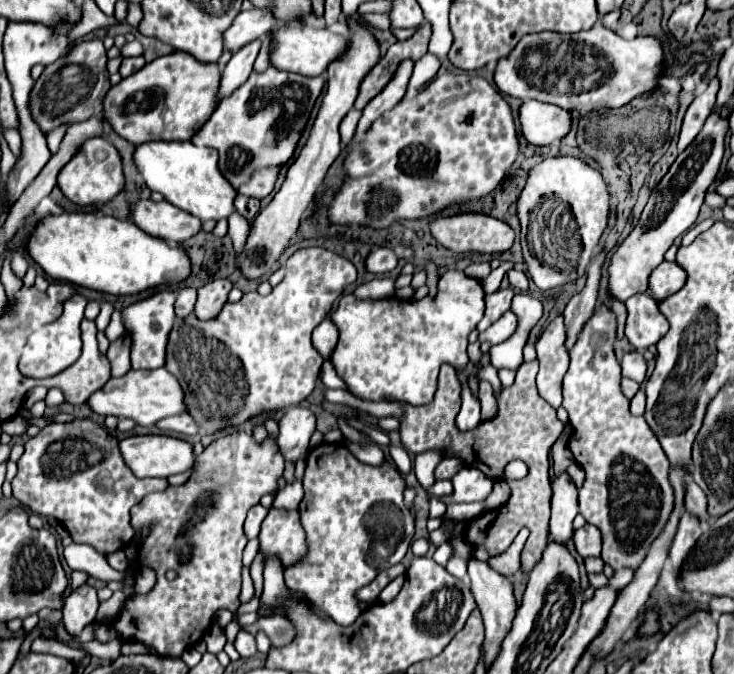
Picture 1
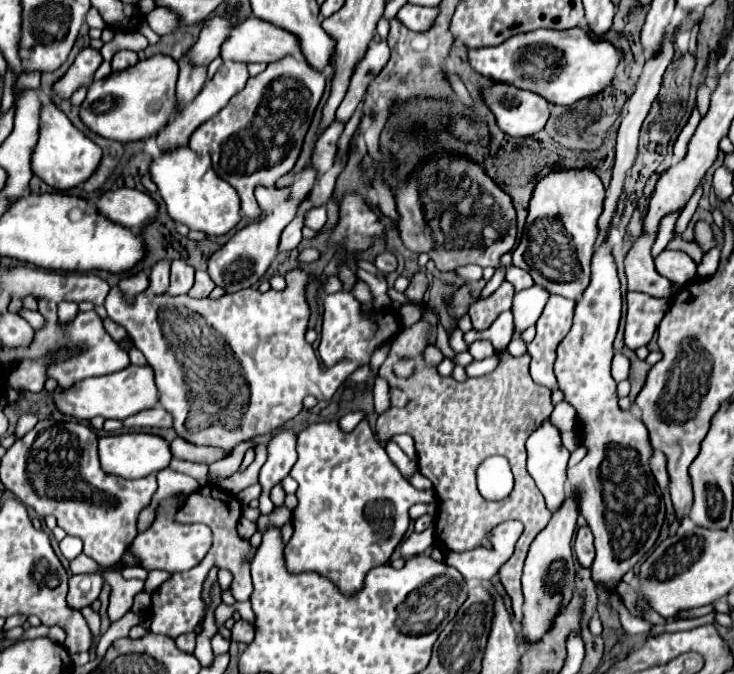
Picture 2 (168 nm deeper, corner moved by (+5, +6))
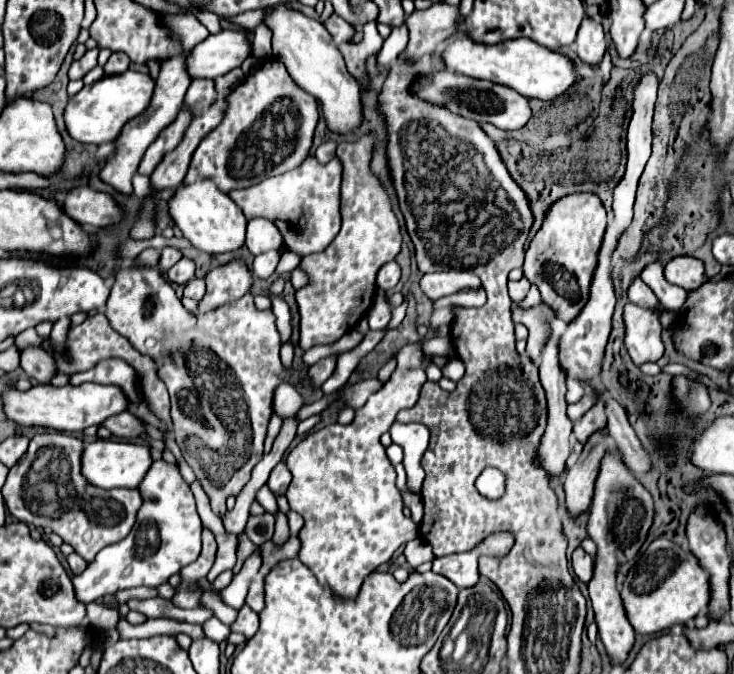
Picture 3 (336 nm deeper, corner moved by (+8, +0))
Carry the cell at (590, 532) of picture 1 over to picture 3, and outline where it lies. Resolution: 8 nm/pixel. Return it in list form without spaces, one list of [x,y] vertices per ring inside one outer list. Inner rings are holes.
[[[577,547],[577,549],[573,551],[571,565],[573,565],[575,575],[577,575],[583,583],[591,581],[591,577],[593,577],[593,559],[591,559],[581,547]]]

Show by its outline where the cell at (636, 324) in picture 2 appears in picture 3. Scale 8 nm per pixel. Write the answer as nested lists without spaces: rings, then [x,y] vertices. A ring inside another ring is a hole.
[[[633,303],[625,305],[625,345],[635,365],[655,363],[663,357],[661,323],[659,313],[653,309],[643,309]]]

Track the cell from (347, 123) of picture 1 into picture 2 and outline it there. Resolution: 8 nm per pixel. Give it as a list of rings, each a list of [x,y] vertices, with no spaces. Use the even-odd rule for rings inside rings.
[[[334,121],[322,133],[322,137],[318,139],[314,155],[312,155],[312,165],[318,171],[318,177],[324,175],[332,167],[332,161],[334,161],[334,155],[336,155],[336,145],[338,145],[338,139],[340,139],[342,131],[344,131],[344,123],[342,121]]]

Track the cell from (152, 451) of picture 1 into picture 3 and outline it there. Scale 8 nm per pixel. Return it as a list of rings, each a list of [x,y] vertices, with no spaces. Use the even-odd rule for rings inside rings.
[[[97,439],[93,443],[87,443],[81,453],[81,475],[91,485],[97,485],[101,489],[133,489],[141,483],[145,473],[149,471],[153,459],[149,455],[147,445],[135,445],[135,443],[119,443],[119,441],[105,441]]]

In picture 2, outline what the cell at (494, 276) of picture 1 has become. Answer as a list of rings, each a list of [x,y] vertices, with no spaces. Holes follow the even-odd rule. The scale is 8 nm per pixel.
[[[466,265],[466,267],[456,269],[456,273],[460,277],[464,277],[466,281],[478,281],[478,279],[482,279],[482,267],[480,265]]]

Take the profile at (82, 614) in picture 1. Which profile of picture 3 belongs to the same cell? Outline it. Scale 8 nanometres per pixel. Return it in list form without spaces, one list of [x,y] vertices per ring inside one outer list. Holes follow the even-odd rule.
[[[163,459],[153,461],[153,465],[149,467],[149,473],[145,475],[145,479],[141,481],[141,485],[137,489],[141,493],[143,505],[137,513],[137,521],[135,521],[133,529],[129,531],[129,537],[125,537],[117,545],[109,545],[109,547],[101,549],[101,553],[97,553],[97,559],[93,559],[81,575],[73,577],[73,587],[75,587],[77,599],[83,603],[91,603],[103,595],[115,595],[117,591],[133,589],[133,587],[141,587],[141,585],[159,587],[159,585],[167,583],[171,575],[179,573],[185,565],[193,563],[201,553],[203,525],[201,525],[201,519],[195,509],[193,491],[181,477],[177,463],[167,463]]]

